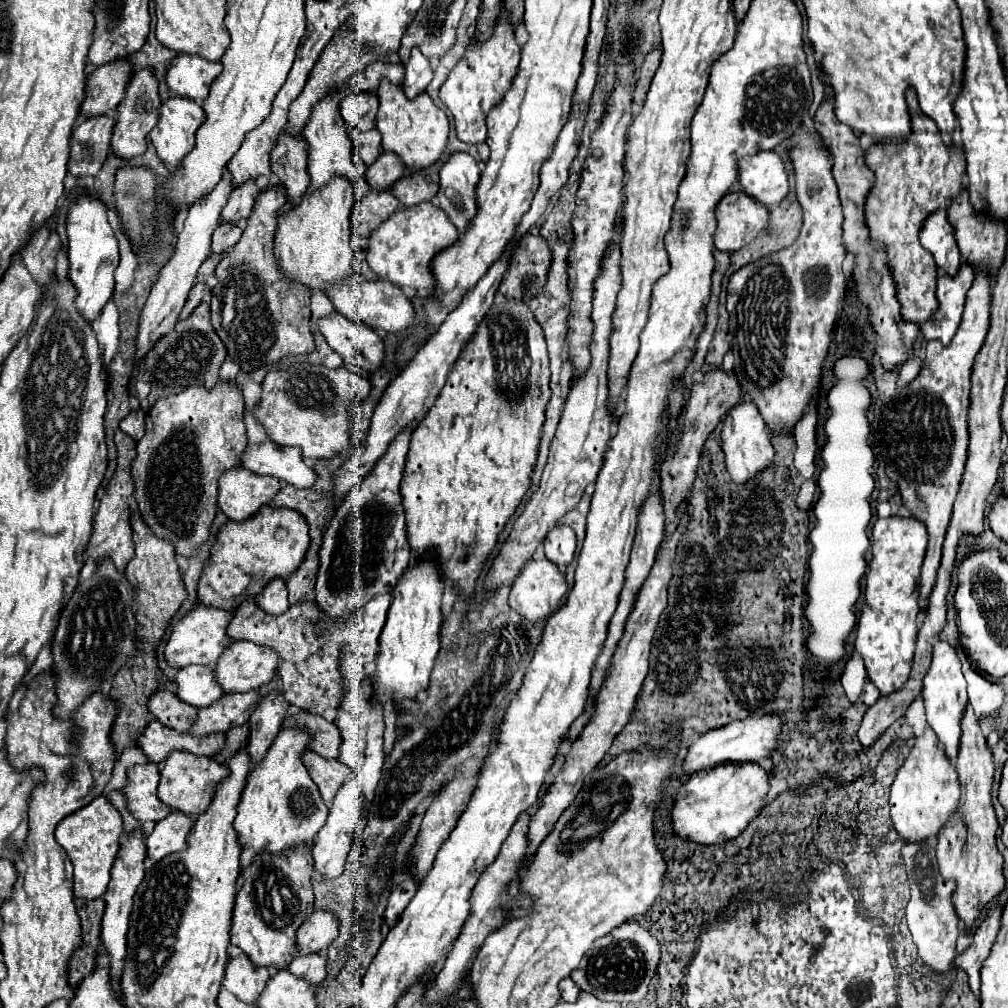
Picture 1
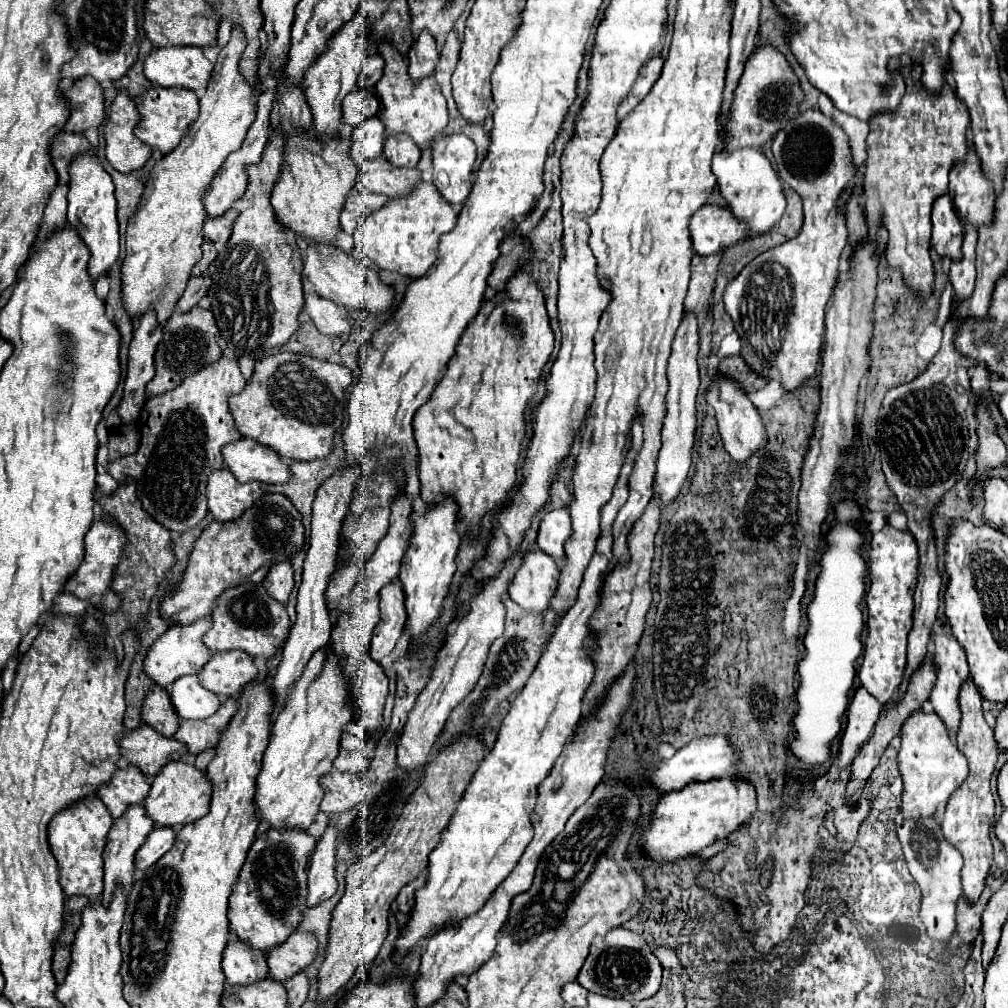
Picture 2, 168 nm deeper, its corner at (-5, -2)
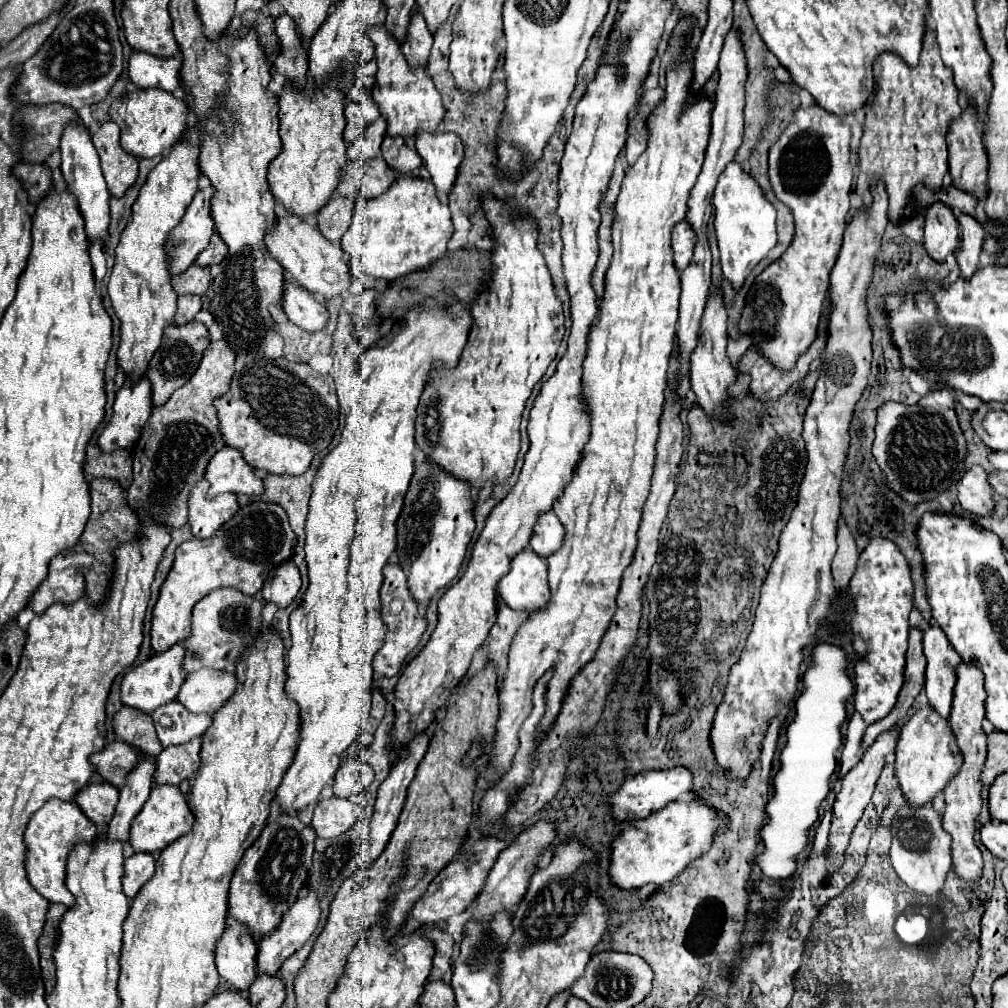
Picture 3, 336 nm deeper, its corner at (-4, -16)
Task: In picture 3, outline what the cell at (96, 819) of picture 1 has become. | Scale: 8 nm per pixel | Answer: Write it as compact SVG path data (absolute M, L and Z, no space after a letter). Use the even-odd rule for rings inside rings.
M48 800L34 816L30 816L26 832L24 832L24 844L26 844L26 874L30 880L30 886L42 894L48 902L58 902L64 906L74 904L74 896L68 892L64 884L66 876L66 856L74 848L76 842L92 842L98 838L98 828L92 824L74 802L66 800Z

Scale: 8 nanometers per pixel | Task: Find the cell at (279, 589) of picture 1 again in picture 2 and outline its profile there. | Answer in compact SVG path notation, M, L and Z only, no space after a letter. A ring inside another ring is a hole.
M281 562L271 566L267 578L263 580L263 588L281 604L287 604L289 594L293 590L293 568L291 562Z

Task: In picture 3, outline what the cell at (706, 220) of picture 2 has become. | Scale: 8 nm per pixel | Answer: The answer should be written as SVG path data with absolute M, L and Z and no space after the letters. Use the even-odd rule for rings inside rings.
M682 220L674 226L674 232L672 232L672 252L674 252L674 266L682 272L690 260L692 260L692 254L694 254L694 244L696 244L696 234L694 230Z

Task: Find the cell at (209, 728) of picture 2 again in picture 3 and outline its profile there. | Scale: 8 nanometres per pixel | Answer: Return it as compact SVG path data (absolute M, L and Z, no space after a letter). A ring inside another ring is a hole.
M194 738L182 746L170 746L162 750L156 758L156 774L154 782L160 784L172 784L178 786L182 780L190 778L190 774L200 764L200 738Z

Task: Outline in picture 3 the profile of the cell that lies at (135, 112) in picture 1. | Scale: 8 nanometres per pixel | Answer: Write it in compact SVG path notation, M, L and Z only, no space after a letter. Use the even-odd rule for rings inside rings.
M104 122L100 130L92 136L92 142L100 156L100 166L108 184L108 192L114 198L124 196L124 192L138 178L138 160L120 148L118 124Z

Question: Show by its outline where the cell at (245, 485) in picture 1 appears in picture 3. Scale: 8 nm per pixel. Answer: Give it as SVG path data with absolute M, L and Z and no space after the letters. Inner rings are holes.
M198 480L188 500L188 524L196 538L210 538L214 532L238 512L236 494L218 494L206 498L208 482Z

